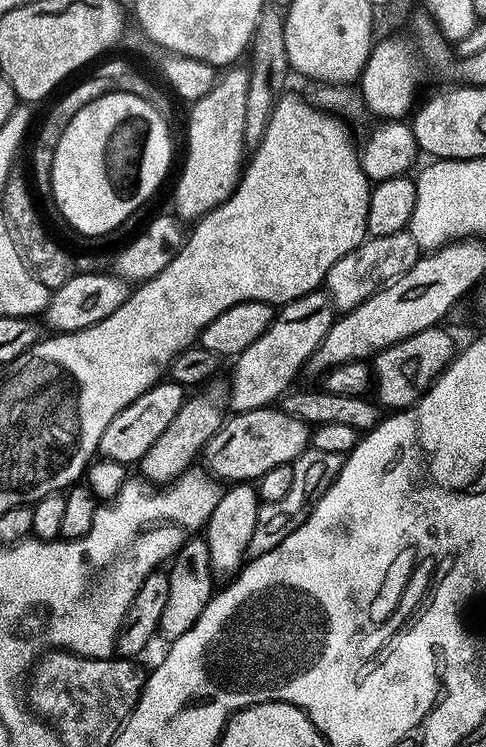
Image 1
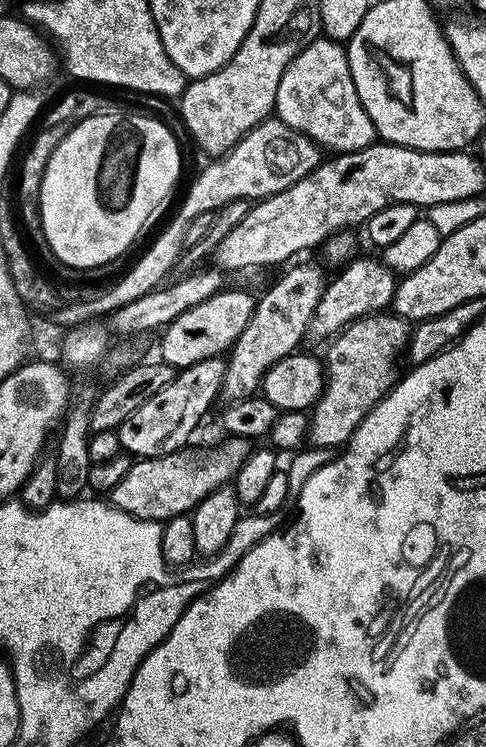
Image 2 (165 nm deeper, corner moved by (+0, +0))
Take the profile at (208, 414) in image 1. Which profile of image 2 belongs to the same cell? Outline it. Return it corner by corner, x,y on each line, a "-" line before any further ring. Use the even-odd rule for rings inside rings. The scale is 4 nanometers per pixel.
298,264
288,269
263,295
257,299
254,314
246,329
238,336
227,353
225,376
221,383
219,399
224,402
233,400
244,400
247,396
257,395
264,374
274,362
291,355
301,344
307,335
307,328
314,310
317,308
318,300
324,292
326,276
314,264

